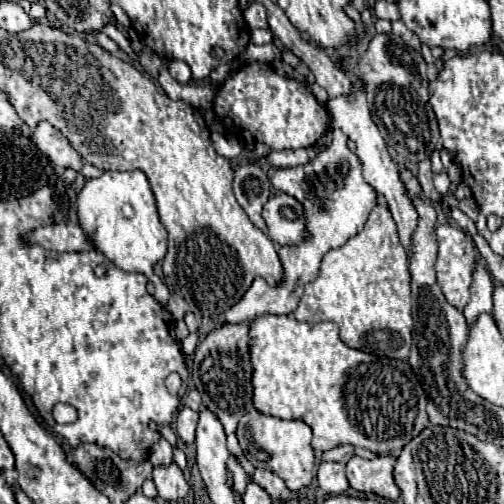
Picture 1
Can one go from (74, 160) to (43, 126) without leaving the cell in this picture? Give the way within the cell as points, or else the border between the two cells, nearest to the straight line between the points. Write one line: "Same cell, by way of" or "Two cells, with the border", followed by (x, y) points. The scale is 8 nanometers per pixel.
Same cell, by way of (59, 157)

